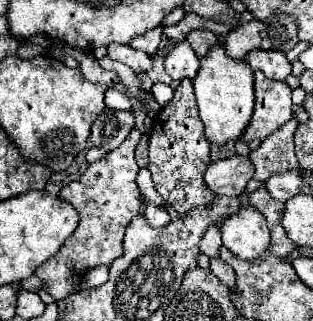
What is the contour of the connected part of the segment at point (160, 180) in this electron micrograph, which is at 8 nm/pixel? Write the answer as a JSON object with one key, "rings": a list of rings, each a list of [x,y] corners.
{"rings":[[[185,80],[177,86],[173,100],[153,118],[147,164],[157,192],[169,206],[177,210],[179,216],[187,216],[193,208],[207,208],[213,204],[215,194],[207,188],[203,180],[203,174],[211,162],[209,152],[209,142],[205,142],[203,138],[203,122],[197,112],[193,86],[189,84],[189,80]]]}

